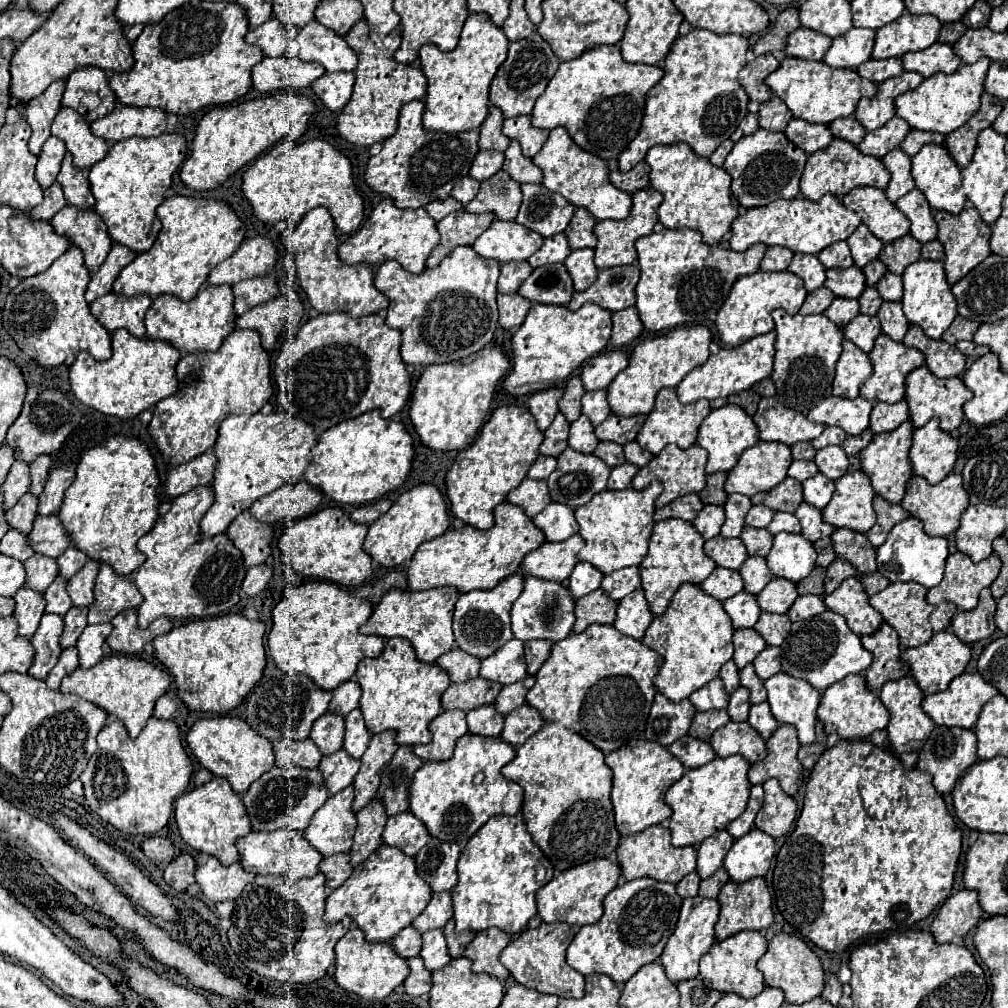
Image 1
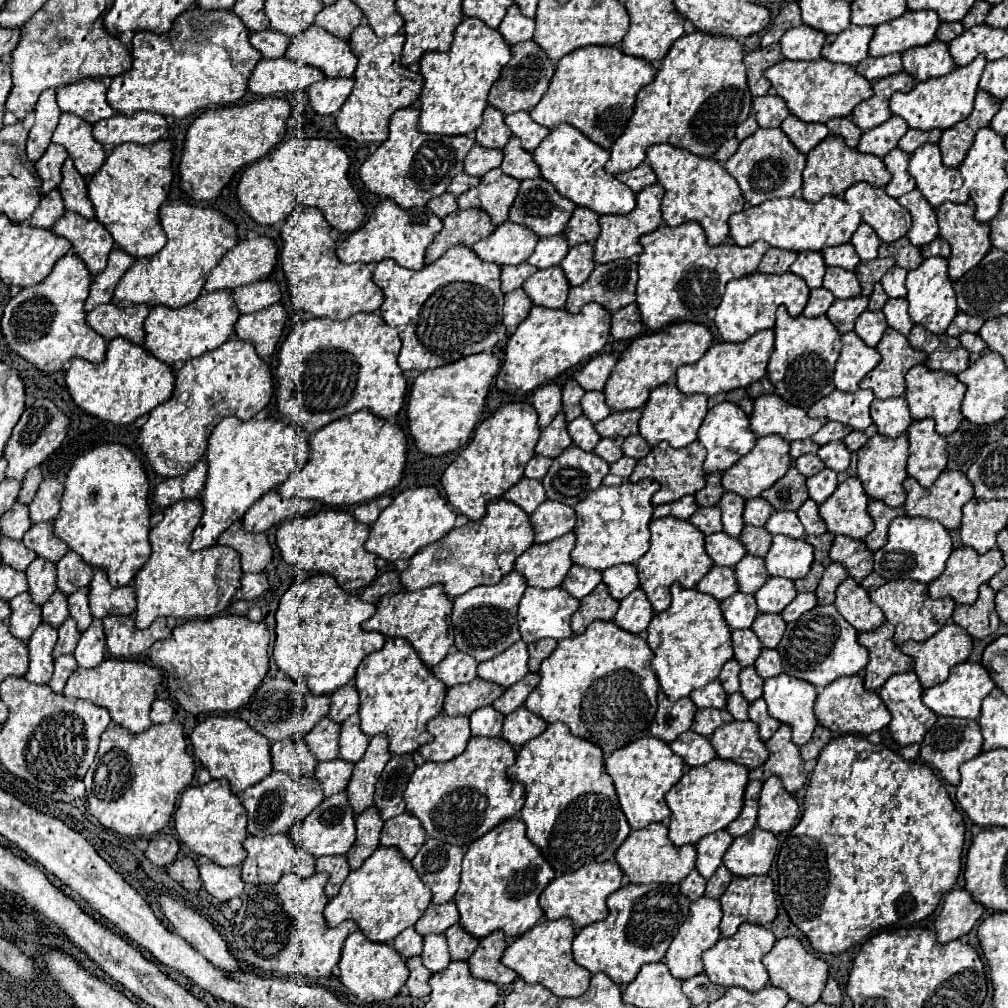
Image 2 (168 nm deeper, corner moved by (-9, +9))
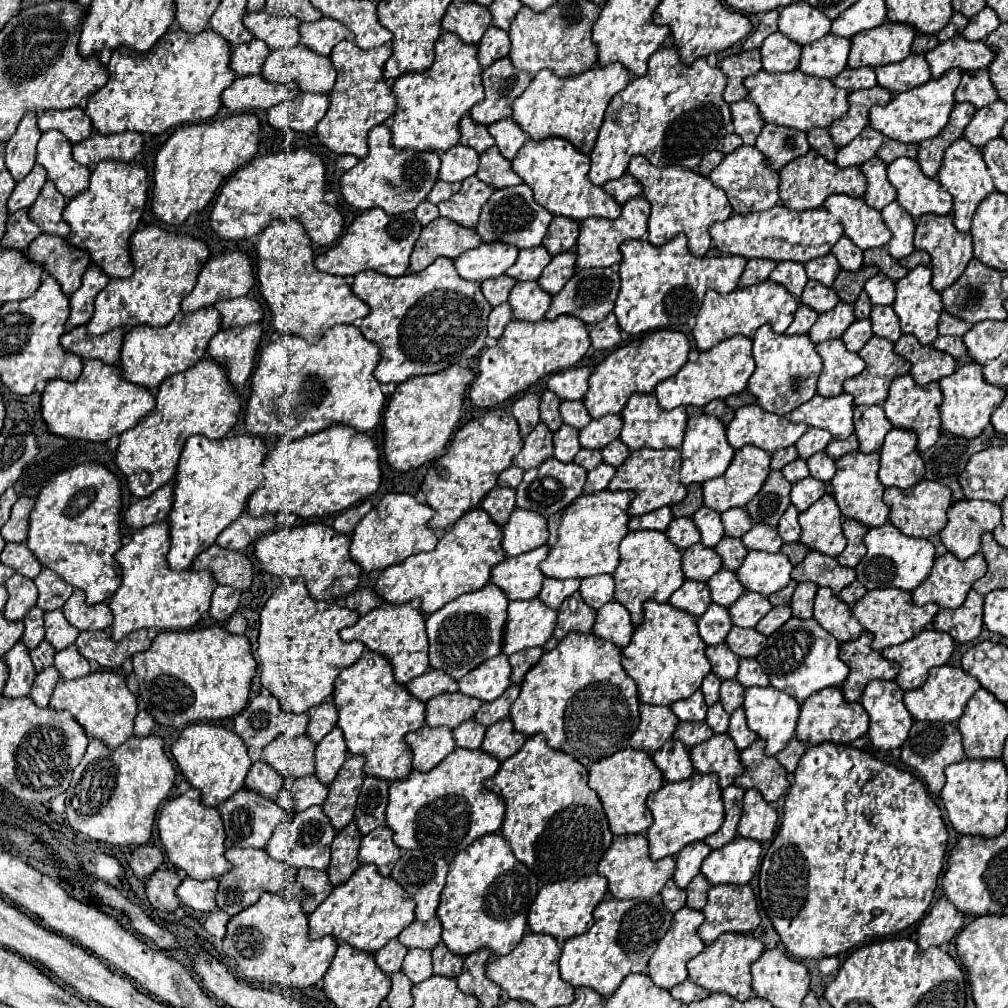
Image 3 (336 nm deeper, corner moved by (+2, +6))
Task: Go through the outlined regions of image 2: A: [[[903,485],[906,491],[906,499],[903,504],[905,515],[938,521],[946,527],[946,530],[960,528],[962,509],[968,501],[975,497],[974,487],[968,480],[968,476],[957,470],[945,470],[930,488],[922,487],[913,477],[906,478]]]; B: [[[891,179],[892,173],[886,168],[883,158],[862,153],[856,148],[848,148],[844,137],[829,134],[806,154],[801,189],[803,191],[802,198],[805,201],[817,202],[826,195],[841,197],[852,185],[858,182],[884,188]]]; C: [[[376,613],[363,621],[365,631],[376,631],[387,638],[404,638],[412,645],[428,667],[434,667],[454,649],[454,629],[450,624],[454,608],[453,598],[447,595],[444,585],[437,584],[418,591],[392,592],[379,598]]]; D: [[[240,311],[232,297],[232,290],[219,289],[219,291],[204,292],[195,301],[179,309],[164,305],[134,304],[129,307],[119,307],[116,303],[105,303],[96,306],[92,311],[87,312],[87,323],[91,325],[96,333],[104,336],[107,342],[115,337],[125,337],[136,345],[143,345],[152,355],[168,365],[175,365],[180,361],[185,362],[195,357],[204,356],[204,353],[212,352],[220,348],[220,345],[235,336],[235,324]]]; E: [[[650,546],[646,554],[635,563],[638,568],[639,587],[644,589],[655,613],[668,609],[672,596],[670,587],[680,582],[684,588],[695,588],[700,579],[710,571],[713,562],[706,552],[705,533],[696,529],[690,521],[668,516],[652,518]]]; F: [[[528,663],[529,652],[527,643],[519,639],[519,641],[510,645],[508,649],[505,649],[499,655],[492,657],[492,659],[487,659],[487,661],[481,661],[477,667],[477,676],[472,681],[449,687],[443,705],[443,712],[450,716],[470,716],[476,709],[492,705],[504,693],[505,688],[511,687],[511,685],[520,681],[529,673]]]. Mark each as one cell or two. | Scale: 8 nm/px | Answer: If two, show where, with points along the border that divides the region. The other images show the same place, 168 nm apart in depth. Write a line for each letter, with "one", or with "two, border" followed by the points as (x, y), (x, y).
A: one
B: one
C: one
D: two, border (149, 306), (148, 314), (143, 321), (143, 344)
E: one
F: two, border (476, 676), (491, 680), (504, 688)

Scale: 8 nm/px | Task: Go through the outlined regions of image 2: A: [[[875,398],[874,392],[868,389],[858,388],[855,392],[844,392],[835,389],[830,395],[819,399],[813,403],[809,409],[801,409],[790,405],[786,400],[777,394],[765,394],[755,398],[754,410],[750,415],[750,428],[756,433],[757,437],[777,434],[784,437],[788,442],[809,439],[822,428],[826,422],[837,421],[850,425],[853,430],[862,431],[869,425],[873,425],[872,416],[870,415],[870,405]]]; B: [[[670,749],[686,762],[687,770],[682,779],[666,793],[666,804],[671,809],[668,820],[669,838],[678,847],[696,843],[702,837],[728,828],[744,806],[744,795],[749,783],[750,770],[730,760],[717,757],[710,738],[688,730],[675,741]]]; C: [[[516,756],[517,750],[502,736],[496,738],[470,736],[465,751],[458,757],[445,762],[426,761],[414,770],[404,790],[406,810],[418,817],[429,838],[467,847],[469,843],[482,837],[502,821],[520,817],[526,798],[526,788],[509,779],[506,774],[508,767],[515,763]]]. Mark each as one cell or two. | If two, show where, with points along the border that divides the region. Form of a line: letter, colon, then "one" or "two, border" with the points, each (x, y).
A: two, border (807, 410), (809, 416), (823, 417), (827, 421)
B: two, border (716, 756), (704, 764), (687, 768)
C: one

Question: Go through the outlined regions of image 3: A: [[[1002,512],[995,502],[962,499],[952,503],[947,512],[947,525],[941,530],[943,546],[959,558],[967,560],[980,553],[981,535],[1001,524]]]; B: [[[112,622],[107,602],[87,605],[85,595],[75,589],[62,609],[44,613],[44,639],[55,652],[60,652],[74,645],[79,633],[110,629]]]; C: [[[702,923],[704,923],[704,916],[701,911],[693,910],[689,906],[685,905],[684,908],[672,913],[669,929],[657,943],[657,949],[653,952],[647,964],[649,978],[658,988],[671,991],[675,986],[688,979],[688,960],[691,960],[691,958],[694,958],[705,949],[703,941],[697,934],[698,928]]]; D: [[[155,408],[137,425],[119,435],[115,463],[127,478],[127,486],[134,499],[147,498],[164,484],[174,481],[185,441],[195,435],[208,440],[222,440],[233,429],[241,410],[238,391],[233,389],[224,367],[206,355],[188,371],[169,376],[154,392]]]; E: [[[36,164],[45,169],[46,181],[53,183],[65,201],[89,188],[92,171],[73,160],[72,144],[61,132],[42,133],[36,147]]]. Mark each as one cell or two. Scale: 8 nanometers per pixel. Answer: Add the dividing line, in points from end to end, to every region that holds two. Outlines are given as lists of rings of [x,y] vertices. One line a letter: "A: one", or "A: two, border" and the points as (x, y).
A: one
B: two, border (62, 609), (64, 619), (79, 632)
C: one
D: one
E: one

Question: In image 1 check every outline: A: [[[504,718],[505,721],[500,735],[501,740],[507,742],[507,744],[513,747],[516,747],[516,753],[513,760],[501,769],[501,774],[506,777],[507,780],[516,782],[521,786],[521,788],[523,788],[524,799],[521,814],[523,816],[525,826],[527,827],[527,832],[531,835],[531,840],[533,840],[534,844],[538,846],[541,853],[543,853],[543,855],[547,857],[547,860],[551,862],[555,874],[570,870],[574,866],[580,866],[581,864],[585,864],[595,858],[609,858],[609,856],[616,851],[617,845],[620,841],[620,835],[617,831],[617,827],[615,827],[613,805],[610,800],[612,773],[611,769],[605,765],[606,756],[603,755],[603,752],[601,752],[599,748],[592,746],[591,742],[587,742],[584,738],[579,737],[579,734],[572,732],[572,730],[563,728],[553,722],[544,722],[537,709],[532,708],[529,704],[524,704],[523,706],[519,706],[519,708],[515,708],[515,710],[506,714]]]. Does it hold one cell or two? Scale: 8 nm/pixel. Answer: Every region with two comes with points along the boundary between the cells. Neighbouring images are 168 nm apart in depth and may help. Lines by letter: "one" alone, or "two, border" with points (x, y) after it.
A: two, border (544, 722), (538, 730), (516, 747)

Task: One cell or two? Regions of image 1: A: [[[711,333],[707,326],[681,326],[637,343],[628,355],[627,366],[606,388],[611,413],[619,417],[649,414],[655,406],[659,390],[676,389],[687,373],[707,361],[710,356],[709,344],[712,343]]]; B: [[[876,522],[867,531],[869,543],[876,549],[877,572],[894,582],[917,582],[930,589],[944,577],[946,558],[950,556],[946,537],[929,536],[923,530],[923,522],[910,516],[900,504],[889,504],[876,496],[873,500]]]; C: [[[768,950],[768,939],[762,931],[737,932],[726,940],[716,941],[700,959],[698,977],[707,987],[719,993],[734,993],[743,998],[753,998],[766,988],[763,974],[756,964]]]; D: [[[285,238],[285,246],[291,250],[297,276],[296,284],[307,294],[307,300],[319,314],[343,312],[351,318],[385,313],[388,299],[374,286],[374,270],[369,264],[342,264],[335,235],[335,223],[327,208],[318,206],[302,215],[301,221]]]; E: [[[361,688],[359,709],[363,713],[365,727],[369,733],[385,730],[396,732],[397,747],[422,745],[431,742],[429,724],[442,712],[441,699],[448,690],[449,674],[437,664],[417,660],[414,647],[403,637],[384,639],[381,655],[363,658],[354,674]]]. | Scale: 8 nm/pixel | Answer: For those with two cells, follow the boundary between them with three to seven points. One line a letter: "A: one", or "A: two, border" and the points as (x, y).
A: one
B: two, border (910, 517), (899, 521), (888, 532), (878, 549)
C: one
D: one
E: one

